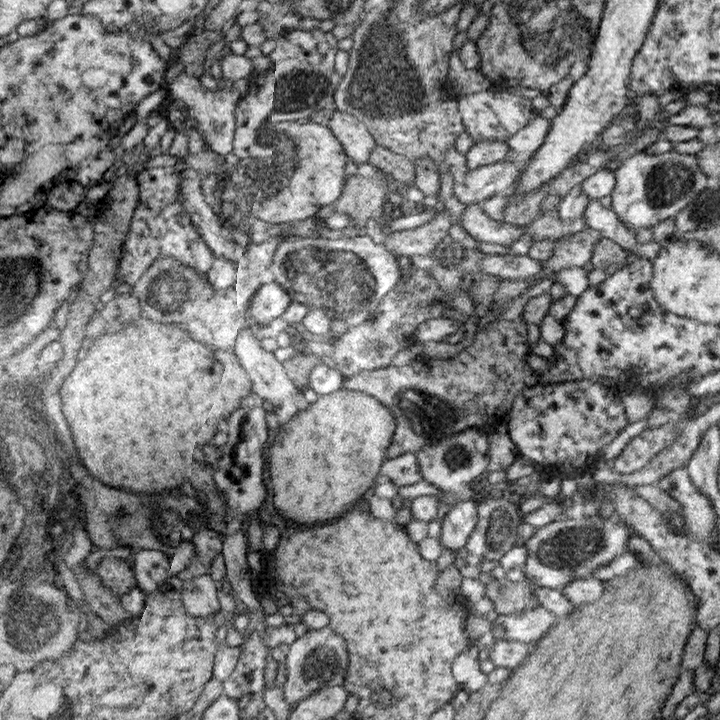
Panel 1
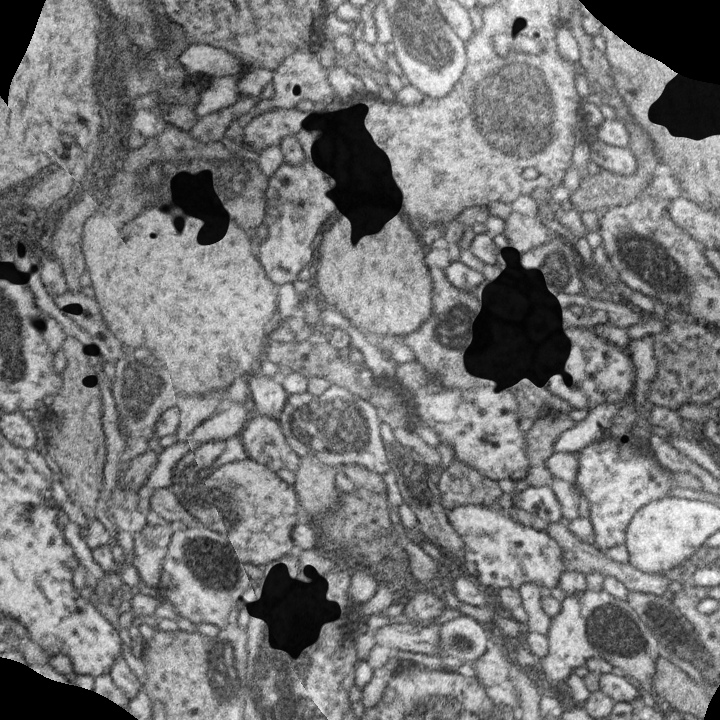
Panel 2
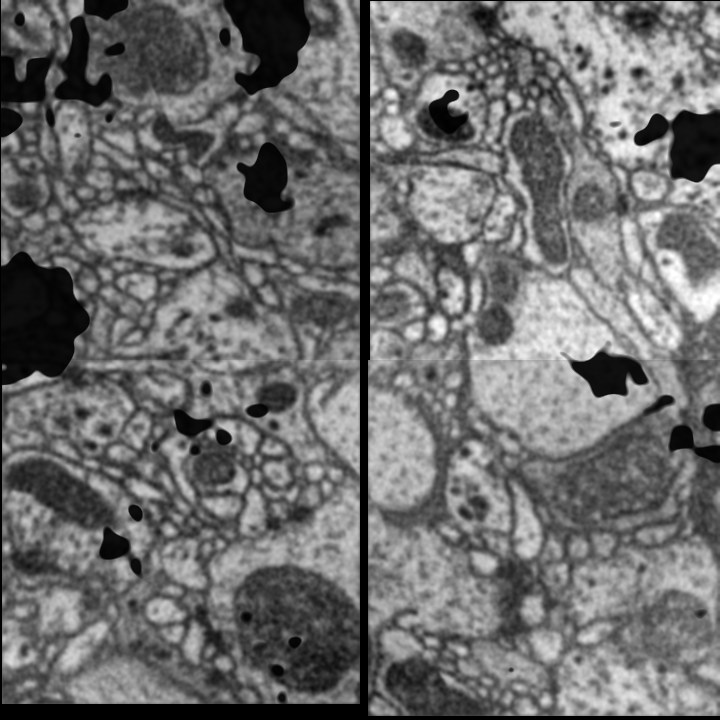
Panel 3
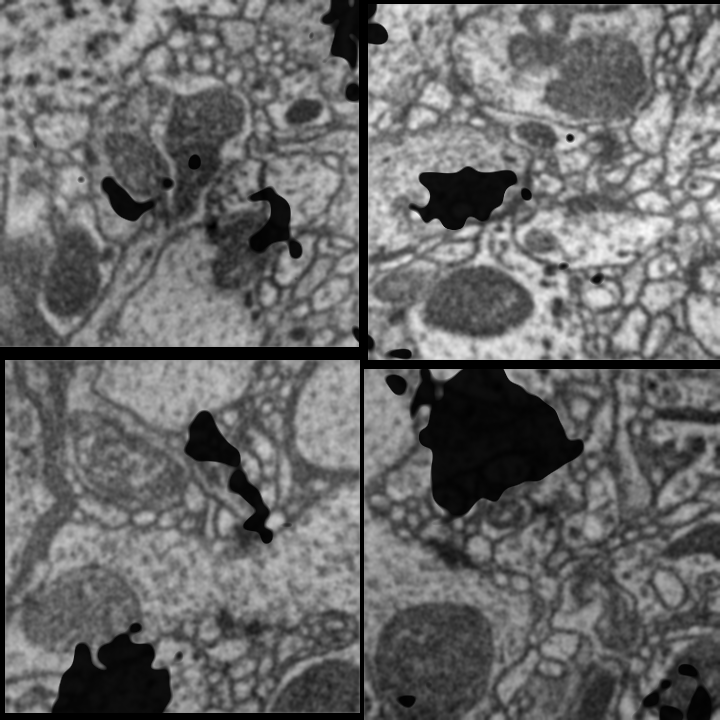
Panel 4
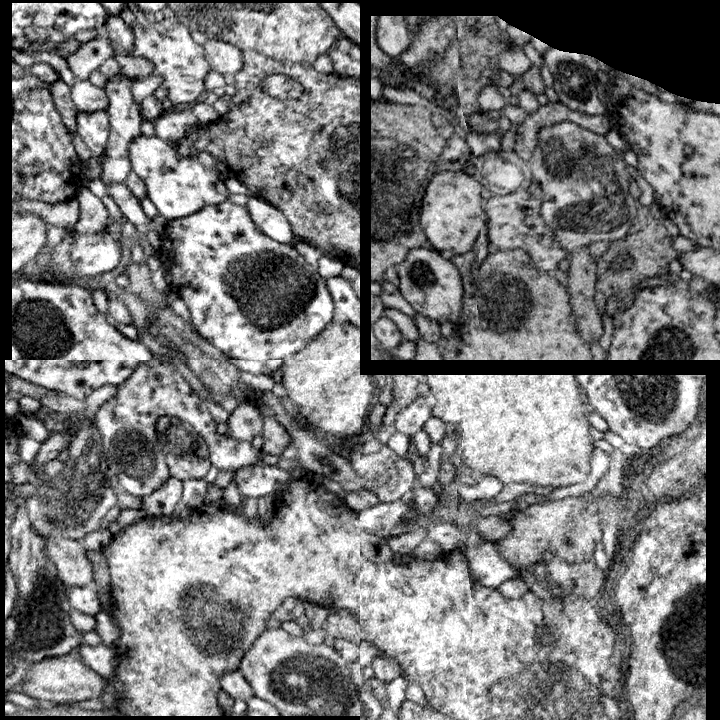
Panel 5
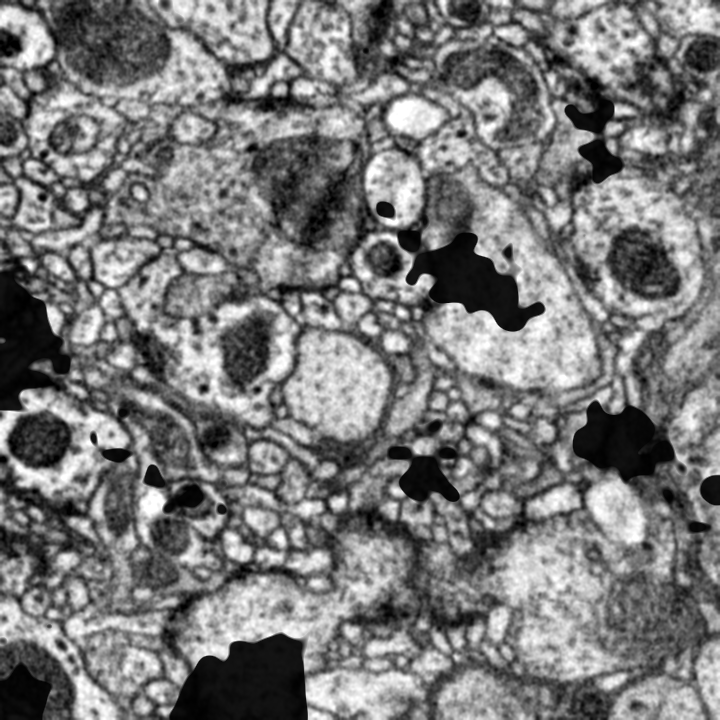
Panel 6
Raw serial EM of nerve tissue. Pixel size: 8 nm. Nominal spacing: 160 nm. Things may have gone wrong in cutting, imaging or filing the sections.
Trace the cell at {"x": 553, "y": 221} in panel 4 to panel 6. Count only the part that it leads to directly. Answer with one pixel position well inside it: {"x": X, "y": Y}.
{"x": 114, "y": 261}

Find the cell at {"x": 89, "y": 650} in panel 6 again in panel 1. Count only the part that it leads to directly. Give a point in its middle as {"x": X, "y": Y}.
{"x": 529, "y": 626}

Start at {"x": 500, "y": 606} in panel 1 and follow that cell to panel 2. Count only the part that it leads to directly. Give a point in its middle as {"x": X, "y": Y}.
{"x": 599, "y": 193}

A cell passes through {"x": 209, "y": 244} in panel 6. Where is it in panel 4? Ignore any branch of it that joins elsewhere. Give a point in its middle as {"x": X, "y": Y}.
{"x": 450, "y": 163}

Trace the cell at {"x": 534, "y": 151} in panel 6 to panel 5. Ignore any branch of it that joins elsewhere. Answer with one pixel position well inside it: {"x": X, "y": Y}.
{"x": 580, "y": 284}

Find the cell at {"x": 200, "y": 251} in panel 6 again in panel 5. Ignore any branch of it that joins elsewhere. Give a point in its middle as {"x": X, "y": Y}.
{"x": 272, "y": 223}

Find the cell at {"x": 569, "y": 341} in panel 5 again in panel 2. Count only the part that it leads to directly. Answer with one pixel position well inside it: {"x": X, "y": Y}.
{"x": 187, "y": 298}

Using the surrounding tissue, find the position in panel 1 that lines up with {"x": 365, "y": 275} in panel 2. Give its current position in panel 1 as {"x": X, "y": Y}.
{"x": 331, "y": 436}

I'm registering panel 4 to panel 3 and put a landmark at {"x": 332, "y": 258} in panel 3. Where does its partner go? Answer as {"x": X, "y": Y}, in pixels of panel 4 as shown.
{"x": 402, "y": 235}

